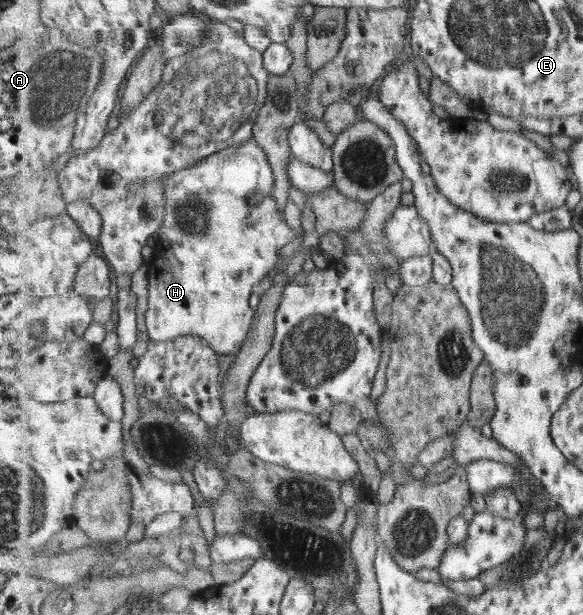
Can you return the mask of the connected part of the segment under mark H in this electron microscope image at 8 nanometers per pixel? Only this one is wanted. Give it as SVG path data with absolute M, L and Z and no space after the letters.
M254 139L207 156L206 159L202 159L195 167L168 175L168 178L164 181L164 184L166 184L165 201L167 201L167 204L165 204L165 218L161 224L159 238L157 238L155 246L155 251L157 251L157 272L149 274L151 286L148 289L145 324L148 332L147 336L150 339L158 341L175 340L183 335L197 335L205 339L207 344L213 347L213 350L225 355L238 354L243 348L243 343L249 337L251 325L253 325L255 320L255 310L249 306L251 292L277 266L279 256L281 256L278 254L278 251L294 238L294 230L285 219L285 214L279 210L277 200L273 196L274 181L274 173L271 162L268 160L267 152Z

